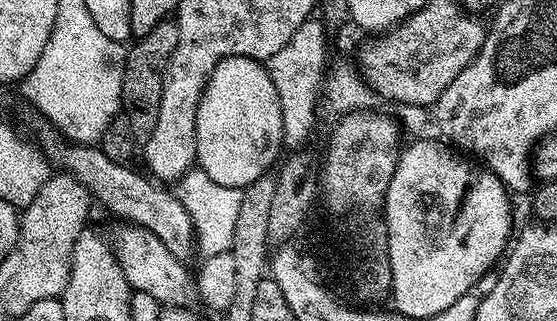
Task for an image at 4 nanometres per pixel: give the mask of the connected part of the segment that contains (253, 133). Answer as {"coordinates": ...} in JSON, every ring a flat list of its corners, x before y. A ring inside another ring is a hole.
{"coordinates":[[227,57,214,67,198,103,196,165,202,161,268,161,275,166,284,145,282,107,267,68,249,57]]}

